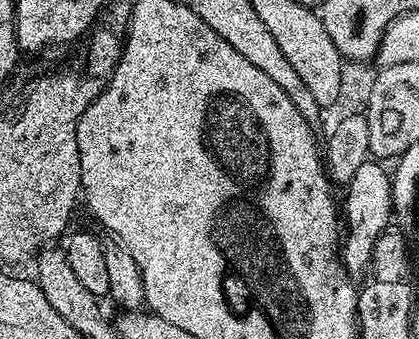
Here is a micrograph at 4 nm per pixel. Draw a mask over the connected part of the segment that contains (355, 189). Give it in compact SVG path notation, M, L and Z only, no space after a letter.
M377 161L365 162L344 188L343 211L344 214L345 211L349 214L349 232L346 235L344 232L339 258L344 263L347 273L354 277L360 277L370 270L375 243L383 232L390 230L391 220L394 218L392 178L390 172L385 172L381 167L384 166Z

